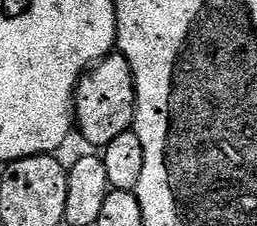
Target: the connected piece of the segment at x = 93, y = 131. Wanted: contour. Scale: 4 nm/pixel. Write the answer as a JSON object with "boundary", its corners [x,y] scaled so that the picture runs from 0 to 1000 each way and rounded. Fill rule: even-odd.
{"boundary":[[[463,235],[416,243],[385,279],[354,292],[311,345],[311,372],[296,381],[296,544],[304,580],[327,593],[342,633],[362,633],[374,659],[420,646],[444,606],[459,606],[482,580],[518,558],[529,518],[529,363],[514,336],[514,292],[490,270],[490,252]]]}

